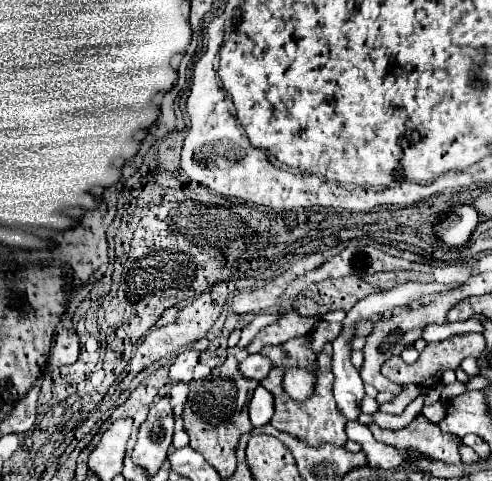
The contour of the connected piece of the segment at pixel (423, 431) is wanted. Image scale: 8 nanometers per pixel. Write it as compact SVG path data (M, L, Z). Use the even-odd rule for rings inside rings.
M417 415L405 429L387 431L379 425L369 425L371 433L377 441L384 441L387 445L401 449L401 451L419 451L429 461L443 461L443 463L459 463L457 453L457 439L455 437L441 437L441 429L427 421L423 415Z

